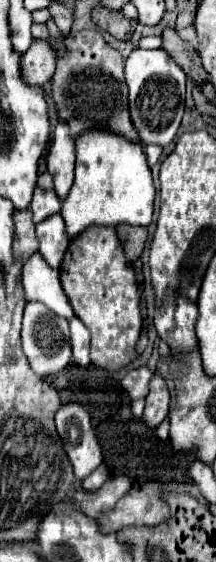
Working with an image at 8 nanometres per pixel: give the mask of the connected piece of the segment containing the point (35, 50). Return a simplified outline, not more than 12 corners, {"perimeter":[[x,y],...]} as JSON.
{"perimeter":[[37,40],[21,56],[25,84],[43,86],[55,72],[55,50]]}

